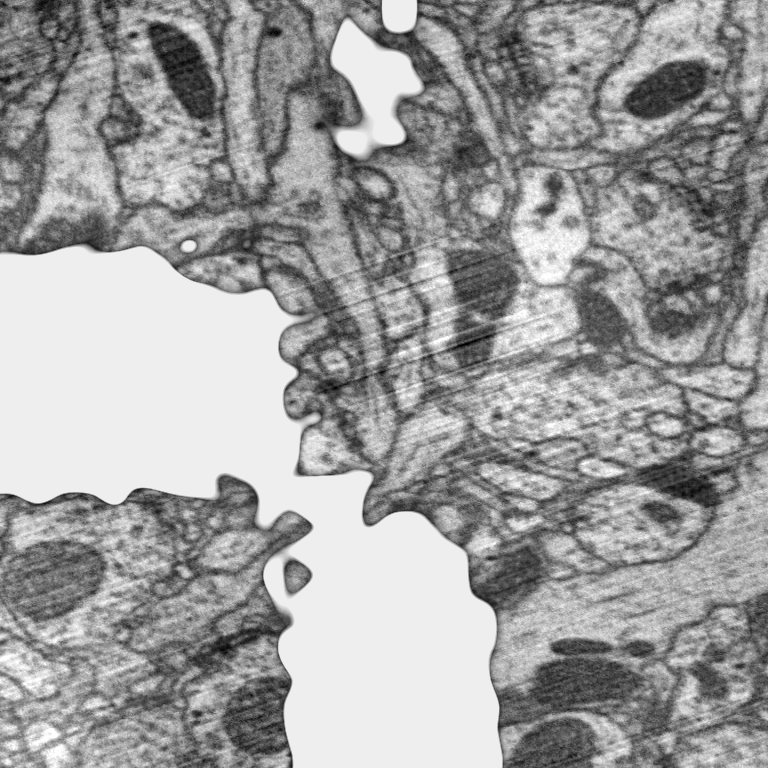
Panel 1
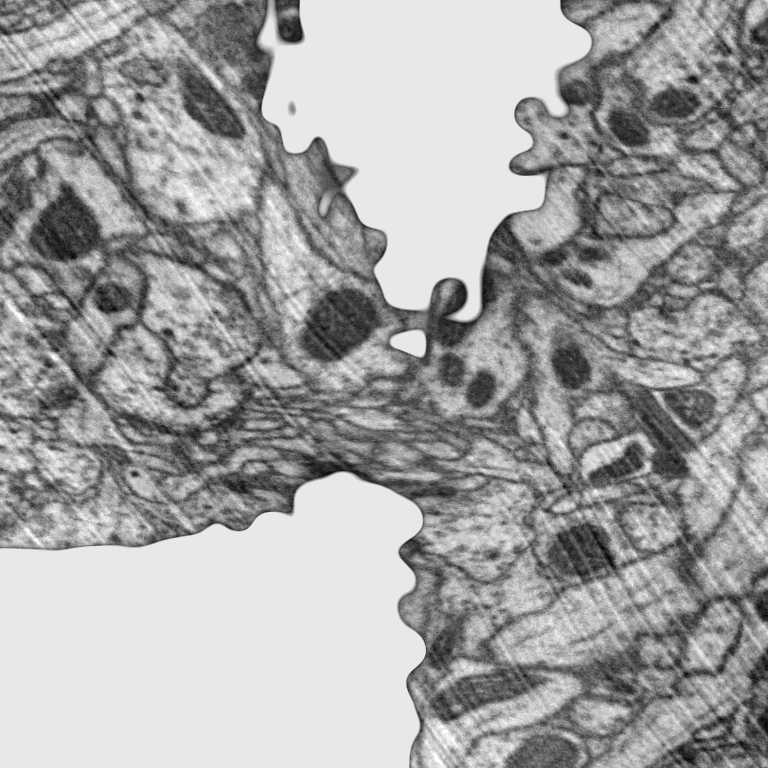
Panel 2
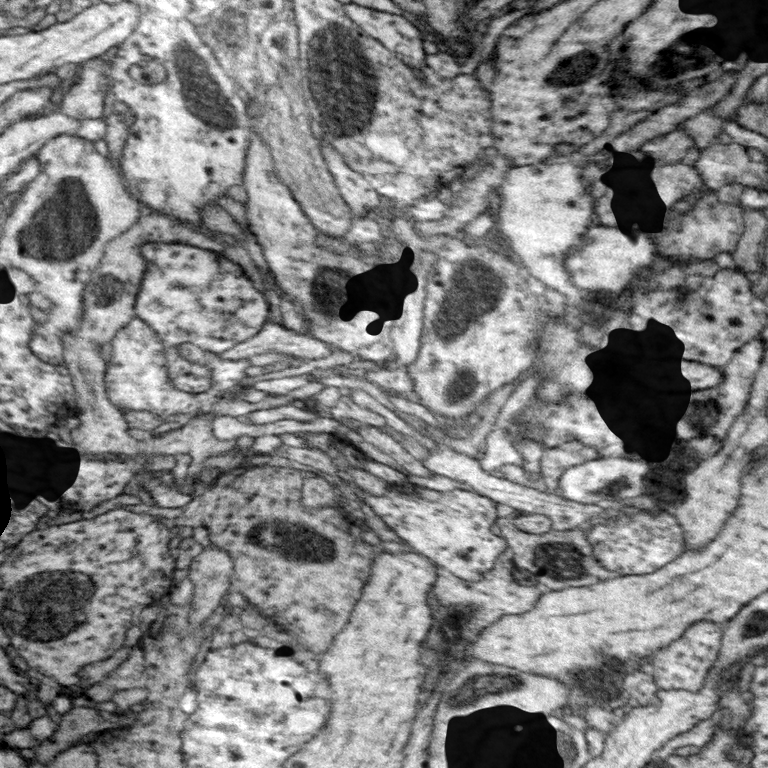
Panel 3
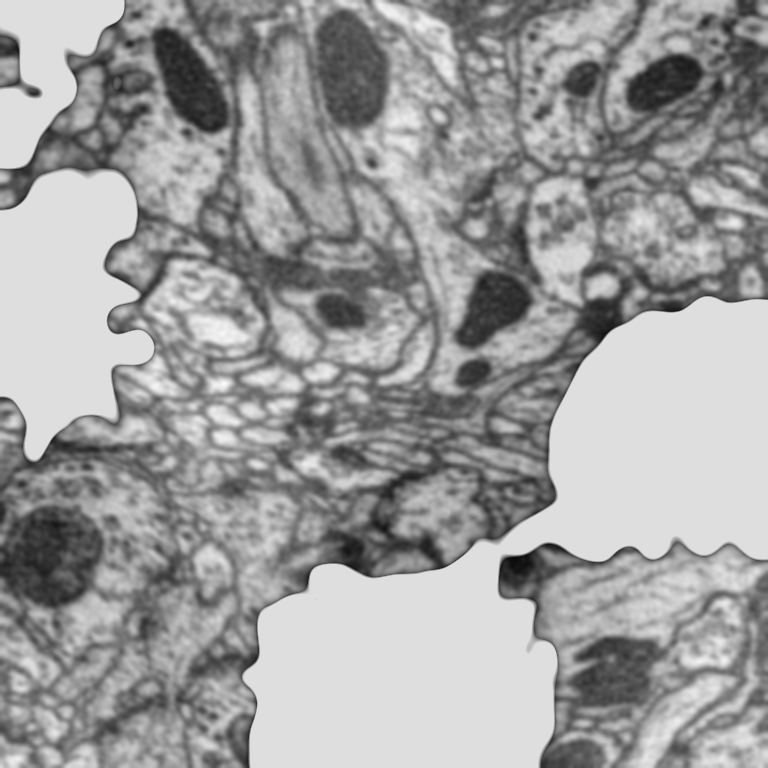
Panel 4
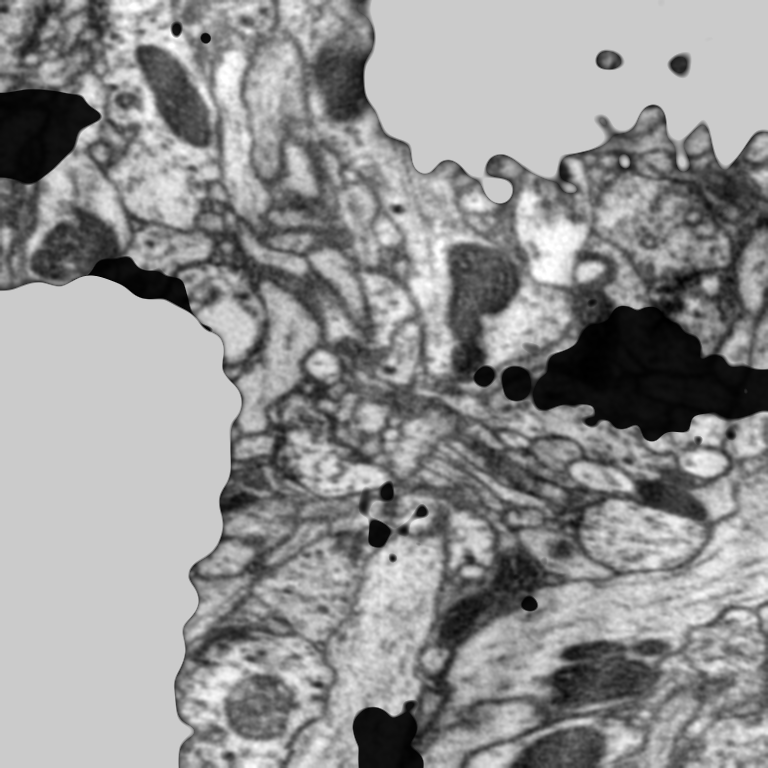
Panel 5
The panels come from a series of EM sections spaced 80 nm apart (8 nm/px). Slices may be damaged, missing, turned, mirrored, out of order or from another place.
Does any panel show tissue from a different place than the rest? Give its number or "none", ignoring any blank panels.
none

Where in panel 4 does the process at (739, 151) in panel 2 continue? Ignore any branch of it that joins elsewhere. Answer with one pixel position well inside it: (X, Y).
(736, 151)

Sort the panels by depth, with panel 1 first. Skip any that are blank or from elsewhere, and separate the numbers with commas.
1, 5, 4, 3, 2

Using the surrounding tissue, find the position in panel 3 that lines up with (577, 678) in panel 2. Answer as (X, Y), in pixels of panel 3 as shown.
(571, 679)

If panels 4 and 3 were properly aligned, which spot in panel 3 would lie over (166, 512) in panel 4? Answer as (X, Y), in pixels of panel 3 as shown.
(169, 534)

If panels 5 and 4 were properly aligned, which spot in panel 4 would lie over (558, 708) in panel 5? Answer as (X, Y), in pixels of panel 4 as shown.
(570, 716)

